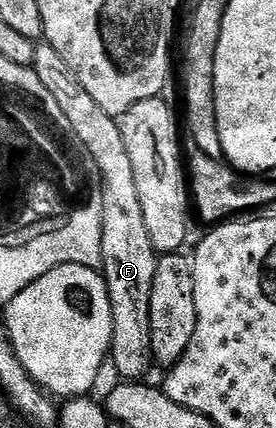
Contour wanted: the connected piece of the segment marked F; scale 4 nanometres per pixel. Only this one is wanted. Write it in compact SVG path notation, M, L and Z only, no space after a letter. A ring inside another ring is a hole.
M40 42L36 45L34 62L38 78L42 78L42 86L54 94L58 106L62 106L62 114L70 122L70 129L75 139L82 142L82 146L94 158L96 169L100 172L100 189L102 196L102 262L100 268L106 282L106 290L110 294L110 314L112 315L112 350L110 353L110 368L120 375L119 379L124 382L143 381L148 369L153 367L154 361L150 351L150 290L154 290L154 270L158 253L150 242L150 233L146 230L146 218L142 215L142 202L138 199L138 185L134 182L134 166L130 162L130 153L126 150L126 138L122 138L120 121L117 117L106 114L94 97L88 93L86 86L66 66L66 58L54 50L47 42Z

